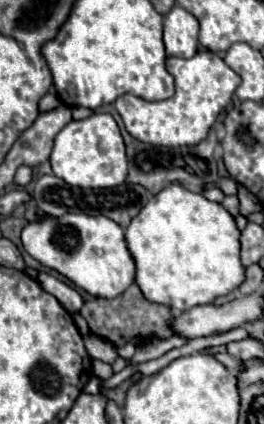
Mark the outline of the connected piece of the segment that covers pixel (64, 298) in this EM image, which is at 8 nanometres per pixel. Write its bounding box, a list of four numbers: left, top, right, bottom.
[38,273,82,315]

